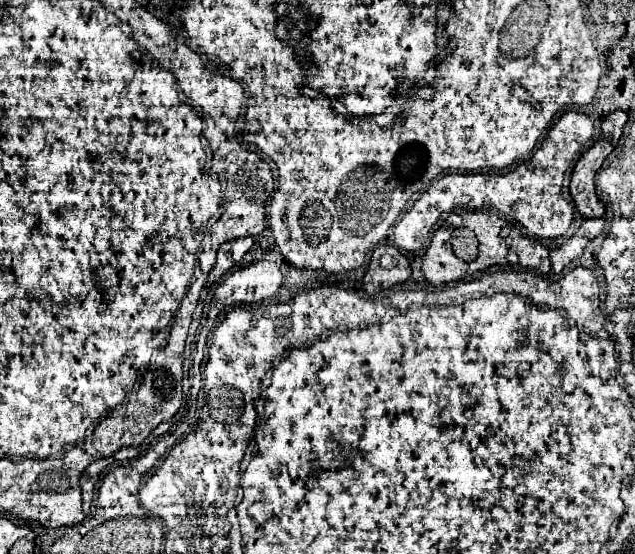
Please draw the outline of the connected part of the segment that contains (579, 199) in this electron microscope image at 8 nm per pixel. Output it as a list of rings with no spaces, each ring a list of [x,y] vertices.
[[[605,129],[605,133],[581,155],[581,159],[577,161],[577,165],[573,169],[569,191],[571,191],[575,207],[579,209],[579,213],[583,217],[593,219],[593,217],[605,215],[605,205],[599,203],[599,199],[595,195],[593,177],[595,177],[595,171],[601,167],[603,159],[611,153],[613,141],[615,139],[609,139],[607,129]]]

